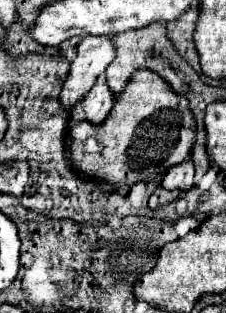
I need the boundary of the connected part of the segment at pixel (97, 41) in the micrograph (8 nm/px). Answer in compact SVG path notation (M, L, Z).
M85 37L77 45L77 57L71 59L67 79L59 93L63 109L73 109L85 99L99 75L111 63L111 57L115 57L115 45L111 45L109 37Z

